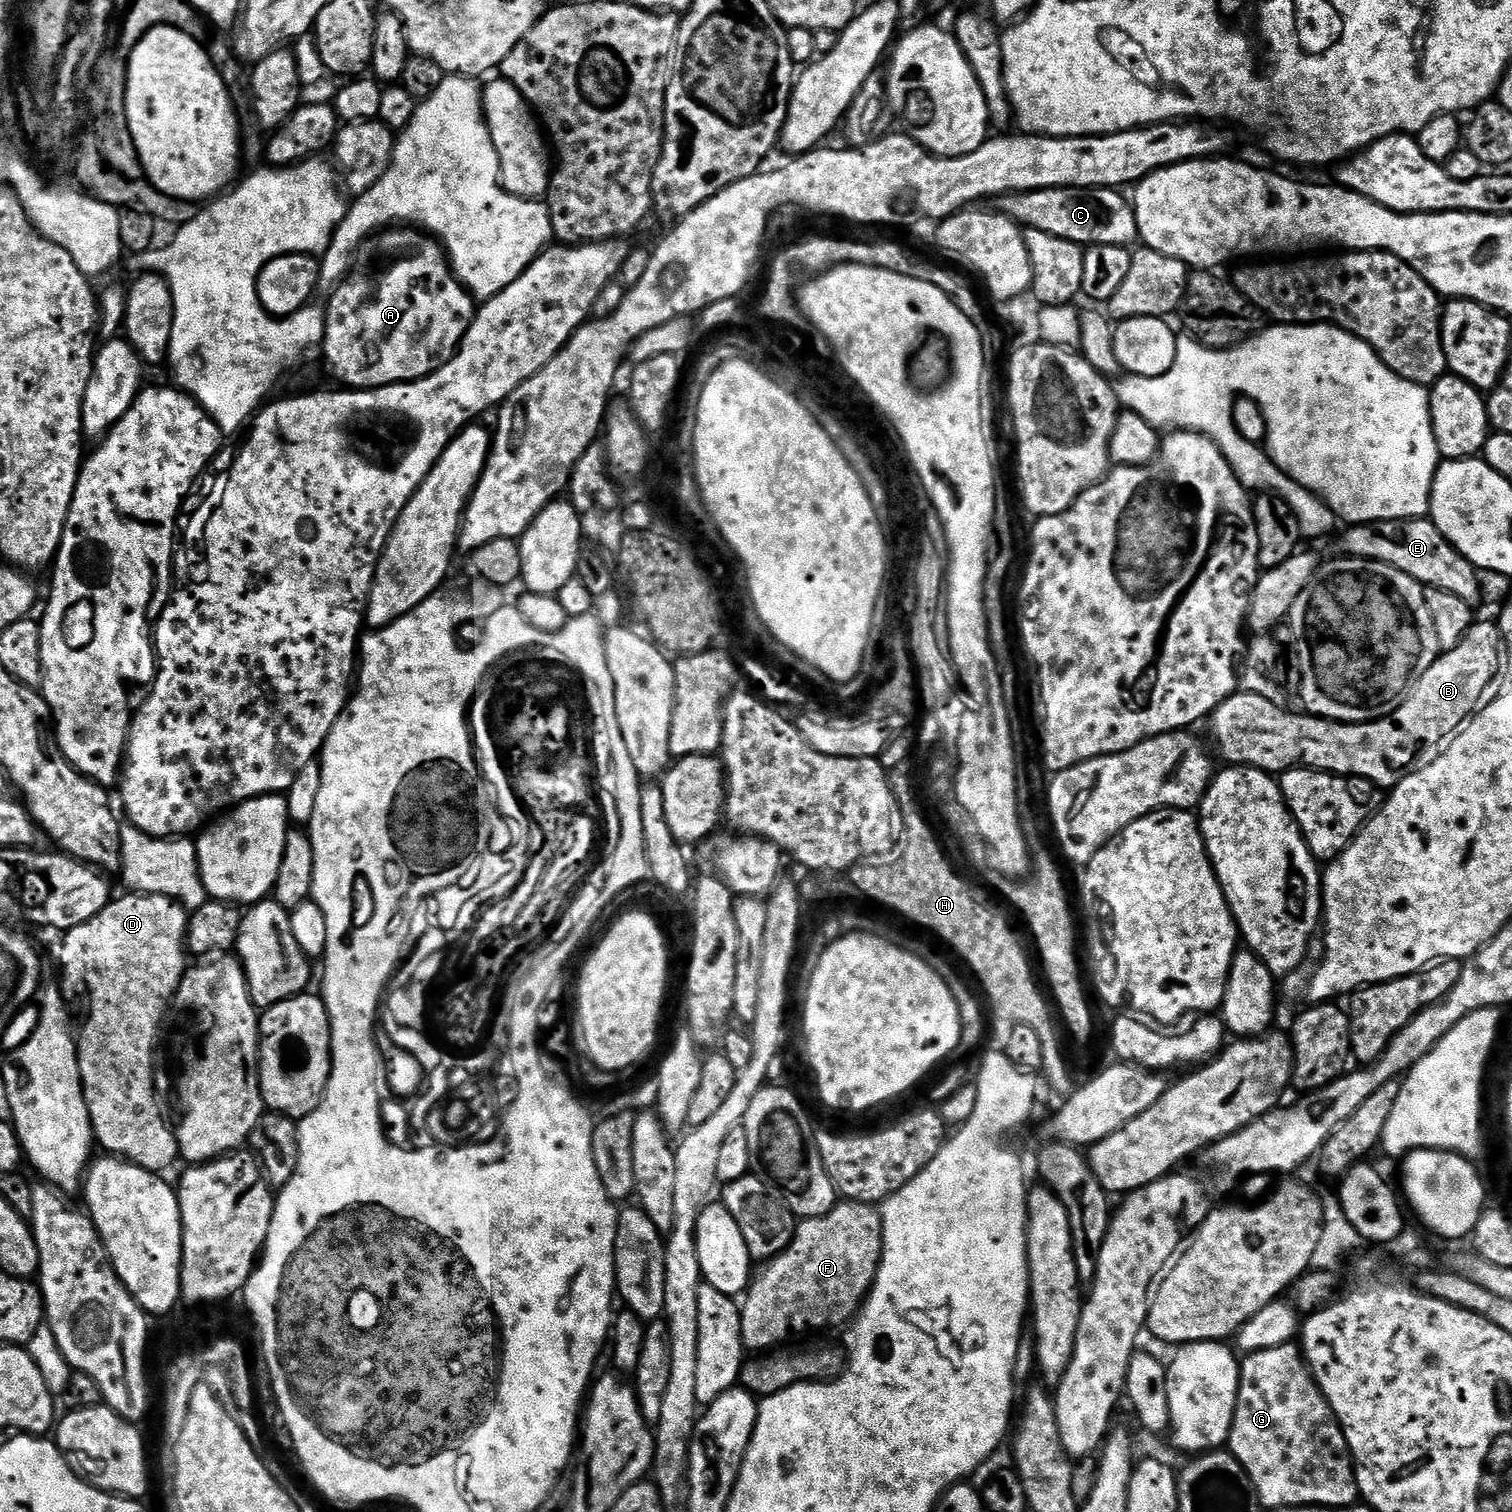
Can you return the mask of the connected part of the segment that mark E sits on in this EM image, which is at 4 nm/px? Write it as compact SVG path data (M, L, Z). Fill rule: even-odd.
M1431 519L1383 520L1373 524L1353 524L1343 530L1340 548L1345 557L1389 564L1402 570L1402 574L1410 574L1410 578L1420 584L1446 590L1467 604L1479 605L1481 573L1437 530Z

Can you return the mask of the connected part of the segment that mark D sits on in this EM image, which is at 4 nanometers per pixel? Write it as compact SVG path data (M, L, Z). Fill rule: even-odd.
M125 895L121 900L120 897L113 899L102 911L94 914L90 922L82 922L82 926L74 926L63 933L60 964L66 975L73 976L92 991L84 1029L78 1032L76 1056L80 1059L80 1081L84 1087L86 1106L90 1110L95 1143L99 1147L101 1144L105 1153L119 1156L151 1172L164 1174L178 1160L180 1147L175 1132L168 1125L168 1117L158 1095L154 1068L152 1072L152 1055L156 1052L156 1039L162 1036L162 1025L169 1015L168 1004L170 1008L186 971L184 956L190 912L170 897Z

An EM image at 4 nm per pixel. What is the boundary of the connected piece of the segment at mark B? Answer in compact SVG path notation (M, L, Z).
M1488 620L1481 624L1480 621L1473 623L1458 646L1441 651L1430 670L1426 670L1426 674L1422 674L1422 678L1418 678L1418 682L1408 689L1400 705L1389 716L1367 720L1364 724L1345 724L1309 714L1299 716L1296 712L1287 712L1287 707L1275 705L1256 693L1237 690L1212 711L1212 740L1221 758L1228 760L1224 762L1232 766L1261 768L1269 774L1288 772L1292 768L1315 768L1318 772L1332 772L1345 778L1357 776L1360 780L1377 784L1383 790L1391 790L1403 776L1408 775L1421 762L1427 761L1445 741L1455 736L1477 711L1478 705L1485 699L1484 691L1491 686L1500 668L1500 652L1502 637L1499 627Z

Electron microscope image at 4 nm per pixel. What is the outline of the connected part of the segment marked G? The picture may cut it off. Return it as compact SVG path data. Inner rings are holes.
M1299 1343L1249 1352L1239 1363L1237 1406L1226 1448L1234 1458L1238 1458L1250 1482L1254 1482L1261 1509L1300 1508L1303 1504L1329 1504L1332 1508L1350 1507L1360 1496L1352 1451L1348 1448L1344 1429L1336 1420L1330 1402L1322 1394L1318 1382L1312 1377L1312 1371L1304 1361L1304 1353Z

